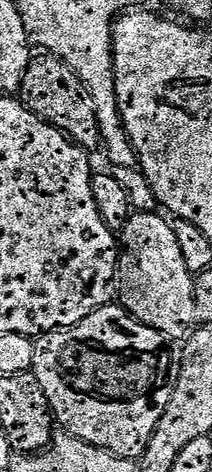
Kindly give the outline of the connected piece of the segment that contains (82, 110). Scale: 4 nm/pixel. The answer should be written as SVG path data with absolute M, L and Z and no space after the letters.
M41 52L29 62L18 94L33 114L55 126L77 146L91 148L99 143L100 129L94 116L94 102L90 100L90 89L86 82L84 86L84 82L85 79L72 71L62 58Z

